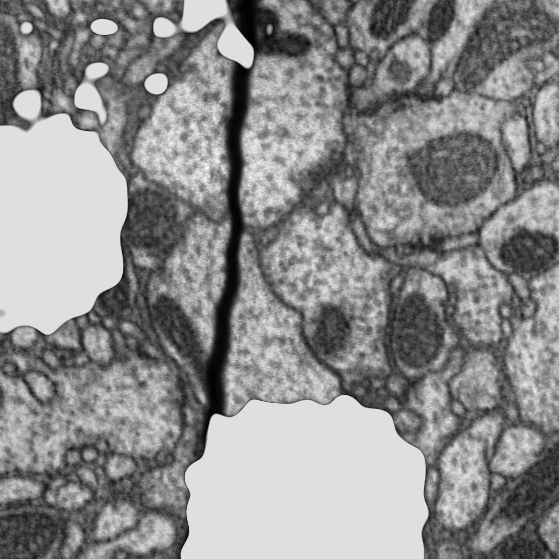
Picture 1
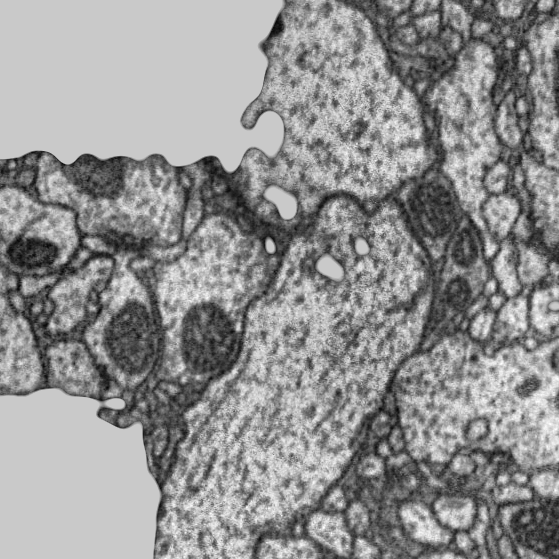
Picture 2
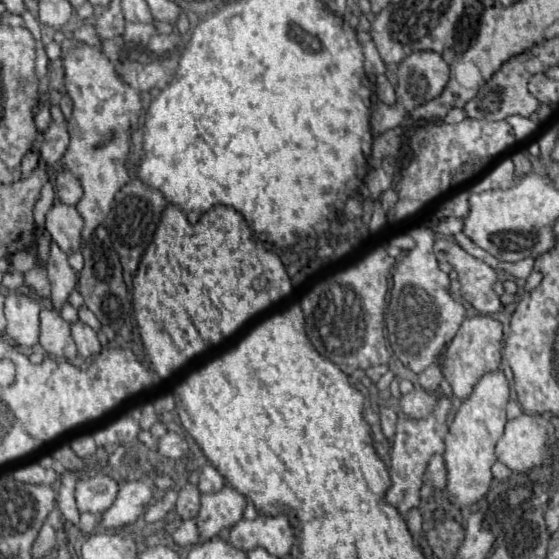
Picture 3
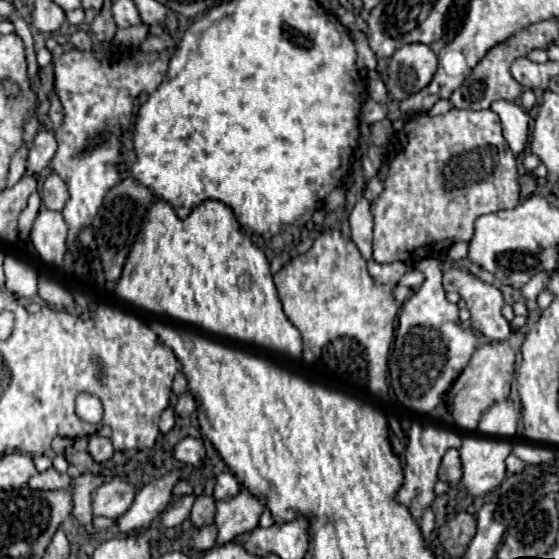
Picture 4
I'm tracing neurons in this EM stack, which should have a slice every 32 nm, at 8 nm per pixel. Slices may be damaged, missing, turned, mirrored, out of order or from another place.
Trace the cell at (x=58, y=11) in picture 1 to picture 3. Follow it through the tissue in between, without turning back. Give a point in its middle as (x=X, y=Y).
(x=54, y=10)

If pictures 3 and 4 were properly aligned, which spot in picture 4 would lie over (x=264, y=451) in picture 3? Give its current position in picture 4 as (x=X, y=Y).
(x=281, y=453)

